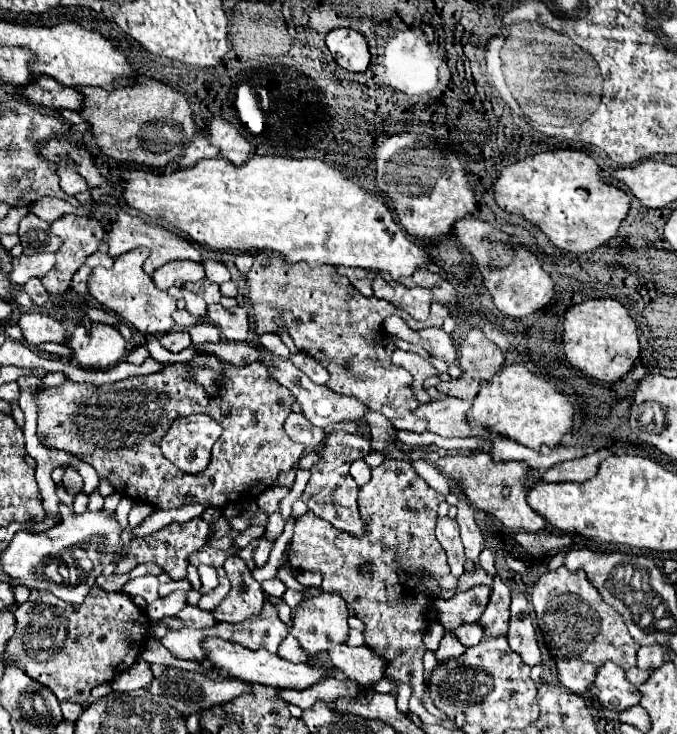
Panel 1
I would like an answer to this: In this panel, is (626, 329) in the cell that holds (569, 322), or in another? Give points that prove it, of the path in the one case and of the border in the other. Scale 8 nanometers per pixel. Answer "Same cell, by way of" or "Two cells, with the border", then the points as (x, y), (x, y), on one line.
Same cell, by way of (623, 331)

